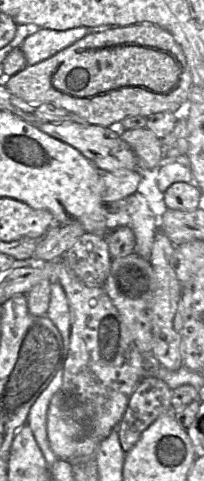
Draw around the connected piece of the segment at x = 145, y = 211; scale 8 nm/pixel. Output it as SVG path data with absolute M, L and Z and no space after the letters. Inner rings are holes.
M138 191L120 205L130 215L130 226L136 238L134 252L150 260L154 239L160 229L159 216L153 212L147 198Z

